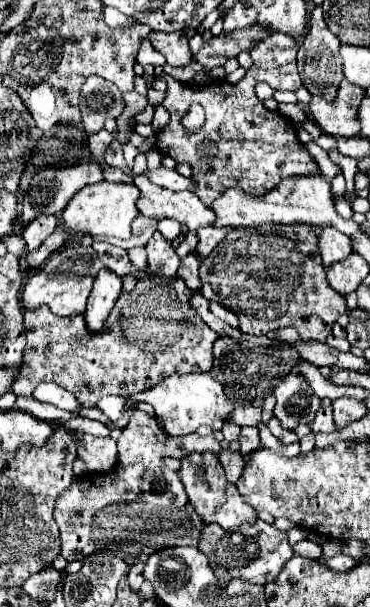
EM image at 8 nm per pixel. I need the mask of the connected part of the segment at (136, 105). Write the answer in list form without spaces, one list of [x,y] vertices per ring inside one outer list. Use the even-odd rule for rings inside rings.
[[[129,93],[129,95],[127,95],[127,107],[125,107],[123,115],[117,119],[117,123],[125,123],[125,125],[119,129],[119,135],[125,135],[125,133],[127,133],[129,123],[133,123],[131,117],[137,115],[137,113],[141,113],[141,111],[145,109],[145,105],[147,105],[147,99],[145,99],[145,97],[141,97],[141,95],[137,95],[137,93]]]

